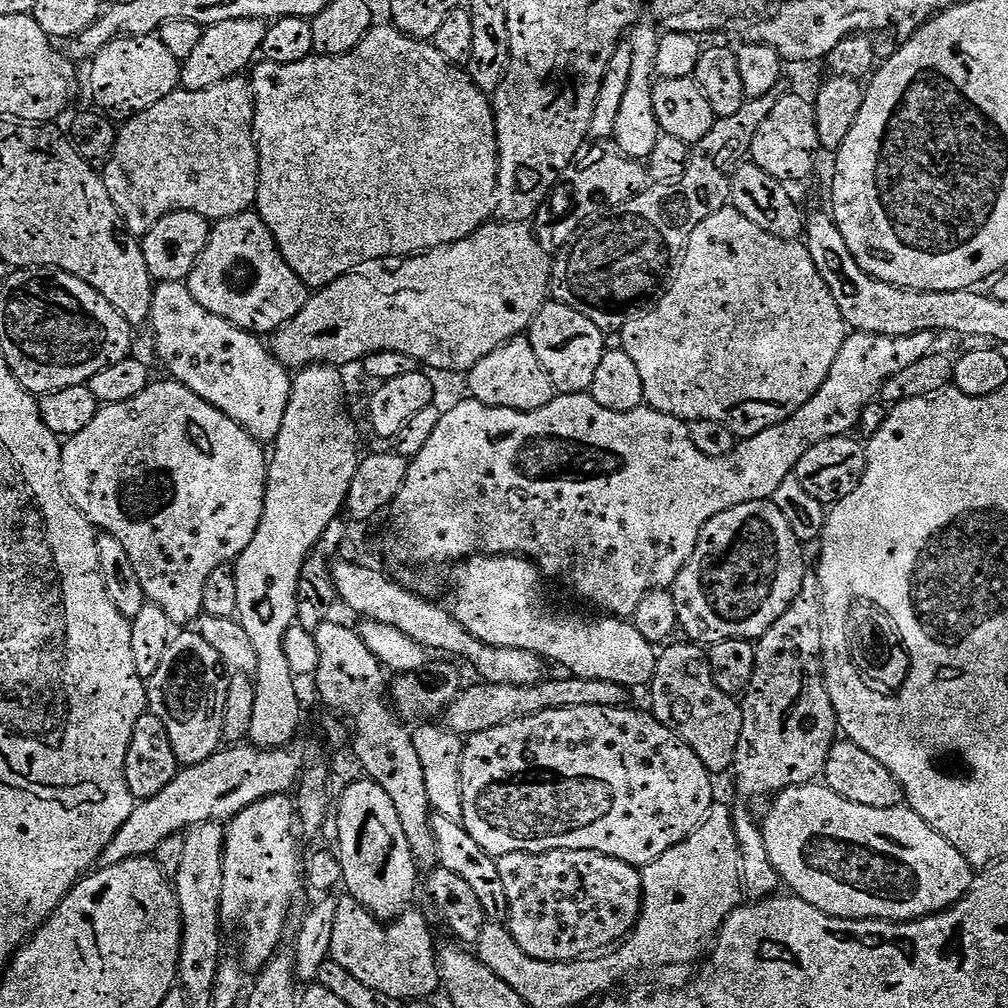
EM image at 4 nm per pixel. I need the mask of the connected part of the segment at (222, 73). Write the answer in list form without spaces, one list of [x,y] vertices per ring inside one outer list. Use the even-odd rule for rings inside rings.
[[[231,20],[207,25],[194,54],[182,62],[181,85],[187,90],[206,90],[231,76],[241,75],[243,68],[247,69],[261,55],[260,47],[267,33],[268,24],[262,20]]]

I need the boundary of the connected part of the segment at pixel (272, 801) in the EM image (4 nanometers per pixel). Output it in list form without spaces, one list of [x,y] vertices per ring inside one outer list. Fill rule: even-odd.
[[[288,794],[283,796],[268,796],[266,799],[260,800],[256,804],[251,804],[249,808],[243,808],[237,816],[232,817],[230,823],[227,825],[224,850],[224,878],[220,906],[223,919],[225,921],[227,921],[227,919],[237,920],[237,922],[240,923],[241,930],[244,931],[244,962],[242,961],[242,964],[245,969],[255,968],[255,970],[261,970],[267,967],[267,965],[275,959],[281,951],[280,943],[284,940],[284,931],[288,928],[288,915],[291,914],[292,907],[294,907],[304,896],[304,886],[306,890],[306,880],[304,884],[304,868],[306,872],[306,860],[303,860],[303,858],[300,857],[300,840],[296,837],[296,830],[298,832],[297,808],[293,797]]]

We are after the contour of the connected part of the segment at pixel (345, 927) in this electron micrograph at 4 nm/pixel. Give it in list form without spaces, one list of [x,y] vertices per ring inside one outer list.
[[[344,894],[337,899],[337,914],[334,919],[334,932],[331,959],[342,970],[350,970],[358,982],[362,982],[381,997],[392,1000],[424,1000],[441,987],[440,965],[438,963],[438,944],[432,941],[432,928],[420,912],[409,910],[396,917],[385,926],[371,912],[358,903],[355,898]]]

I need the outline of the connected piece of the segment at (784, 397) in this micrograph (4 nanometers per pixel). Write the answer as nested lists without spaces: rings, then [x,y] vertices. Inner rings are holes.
[[[725,206],[722,210],[710,214],[710,218],[706,218],[689,234],[688,243],[682,249],[682,255],[675,265],[670,283],[648,310],[645,316],[637,314],[625,320],[618,332],[619,347],[626,354],[630,354],[634,366],[638,366],[638,378],[642,380],[642,390],[647,407],[658,410],[662,414],[670,414],[685,422],[693,420],[718,422],[729,428],[732,435],[737,438],[762,434],[762,430],[780,424],[794,415],[803,404],[810,402],[810,398],[822,386],[822,382],[826,382],[830,374],[830,366],[834,366],[834,358],[838,358],[838,350],[842,350],[842,342],[846,335],[844,319],[832,295],[829,294],[828,288],[822,282],[808,254],[807,247],[803,243],[780,240],[776,236],[758,230],[754,222],[742,218],[742,214],[738,214],[738,210],[731,206]]]

